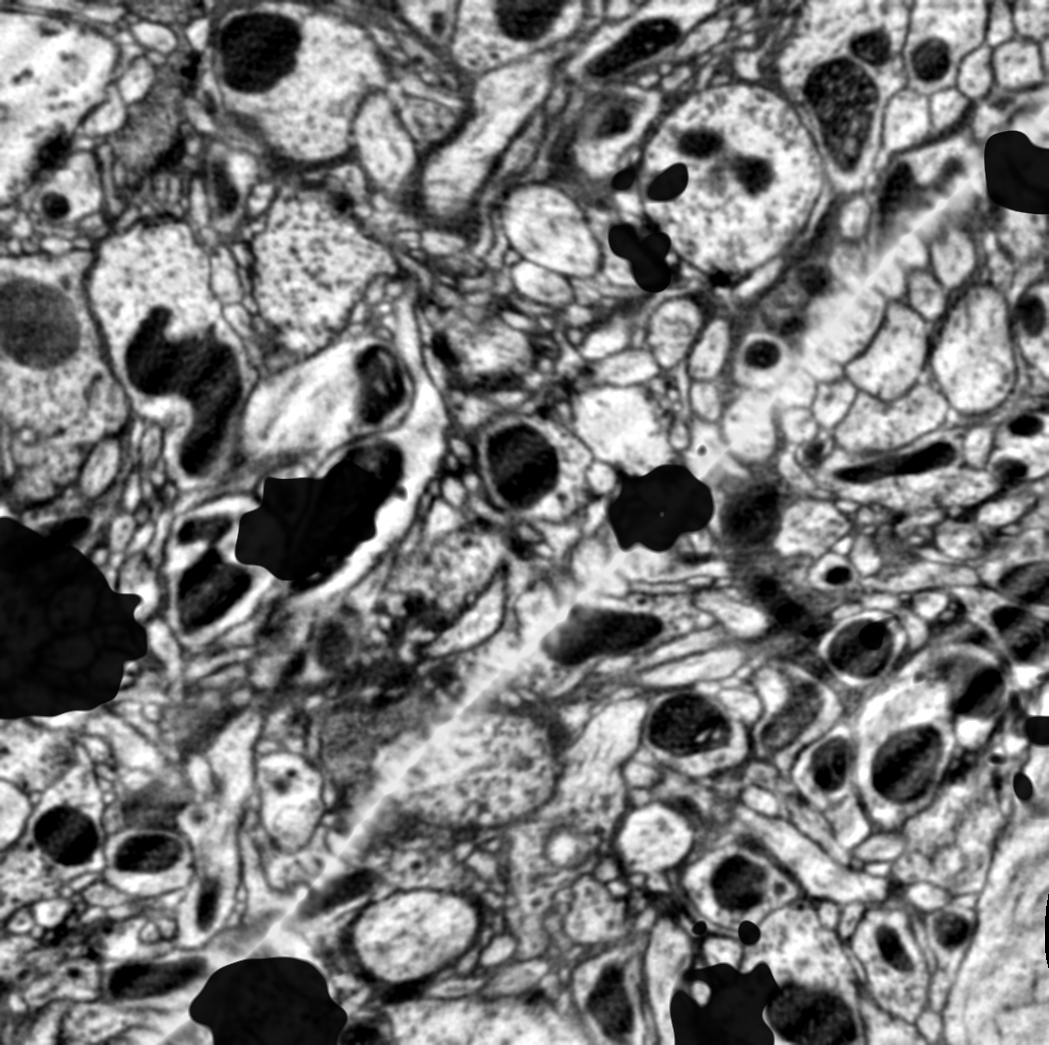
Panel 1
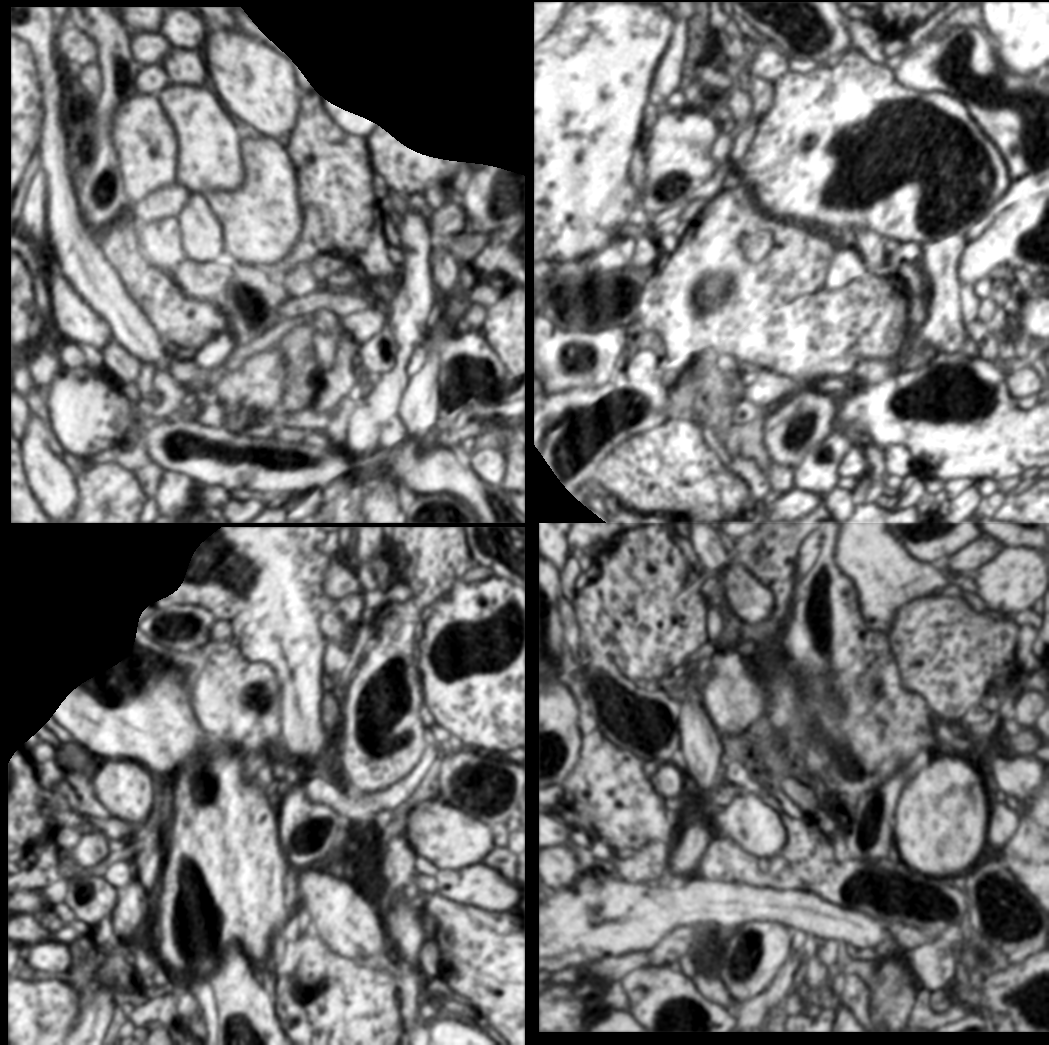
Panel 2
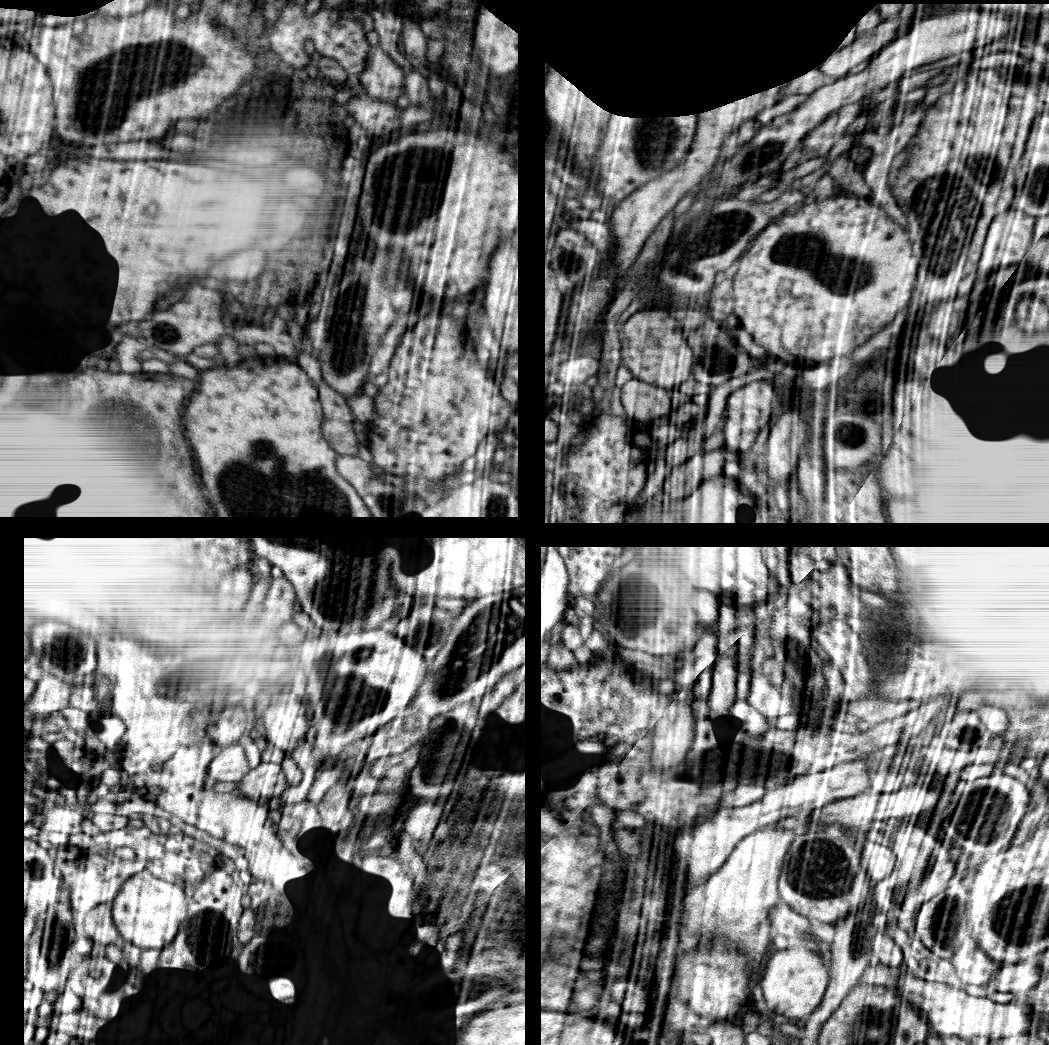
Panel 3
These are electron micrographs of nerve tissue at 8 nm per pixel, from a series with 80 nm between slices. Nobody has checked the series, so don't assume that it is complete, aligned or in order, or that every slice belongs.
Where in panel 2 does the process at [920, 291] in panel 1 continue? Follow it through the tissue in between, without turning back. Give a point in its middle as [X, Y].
[183, 66]

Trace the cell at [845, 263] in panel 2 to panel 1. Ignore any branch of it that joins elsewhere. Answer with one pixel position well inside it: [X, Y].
[101, 472]

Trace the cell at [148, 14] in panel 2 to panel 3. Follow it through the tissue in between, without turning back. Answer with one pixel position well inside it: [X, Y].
[1031, 315]

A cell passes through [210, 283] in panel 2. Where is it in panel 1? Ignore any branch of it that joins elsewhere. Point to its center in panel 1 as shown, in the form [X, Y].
[797, 426]

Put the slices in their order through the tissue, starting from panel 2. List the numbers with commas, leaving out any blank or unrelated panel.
2, 3, 1

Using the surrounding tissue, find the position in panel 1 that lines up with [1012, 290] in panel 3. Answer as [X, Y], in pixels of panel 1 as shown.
[897, 221]

